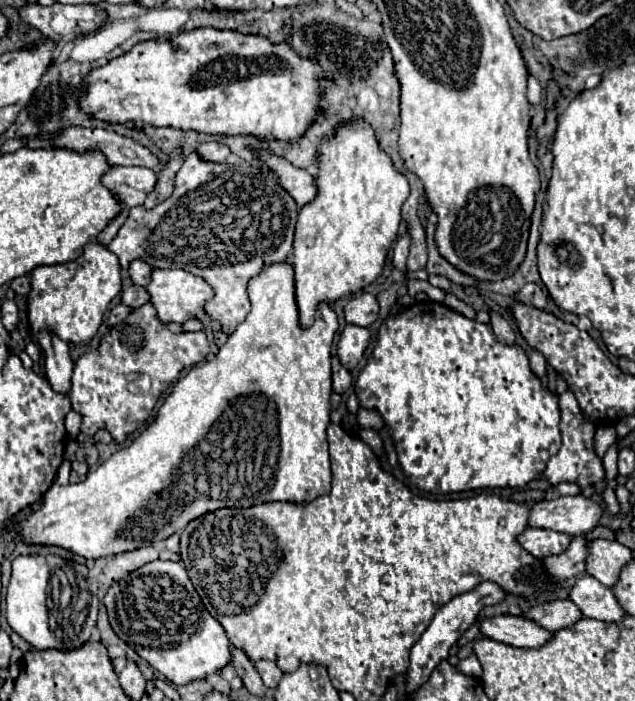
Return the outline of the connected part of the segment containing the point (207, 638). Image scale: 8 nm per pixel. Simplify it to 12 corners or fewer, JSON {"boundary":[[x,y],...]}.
{"boundary":[[182,562],[104,596],[108,620],[172,684],[232,658]]}

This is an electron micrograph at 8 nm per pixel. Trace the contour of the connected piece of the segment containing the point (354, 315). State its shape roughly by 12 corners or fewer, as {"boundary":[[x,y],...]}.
{"boundary":[[358,294],[346,306],[346,322],[370,326],[378,318],[372,294]]}

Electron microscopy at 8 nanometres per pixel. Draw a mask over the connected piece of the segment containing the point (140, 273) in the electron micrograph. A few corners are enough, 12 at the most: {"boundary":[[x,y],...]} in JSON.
{"boundary":[[134,260],[128,272],[136,286],[146,286],[152,268]]}

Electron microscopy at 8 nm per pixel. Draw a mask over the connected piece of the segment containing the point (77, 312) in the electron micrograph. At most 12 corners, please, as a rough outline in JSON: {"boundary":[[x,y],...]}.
{"boundary":[[80,260],[30,272],[32,330],[86,344],[120,292],[120,262]]}

